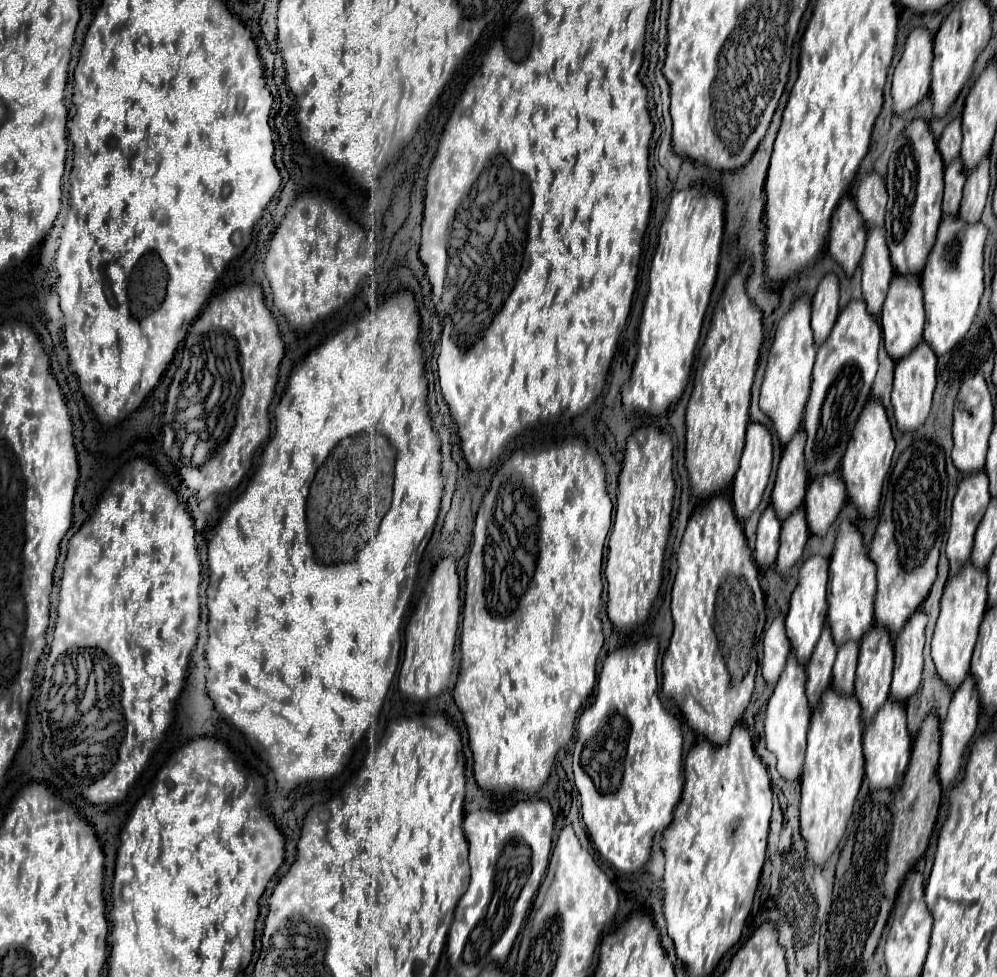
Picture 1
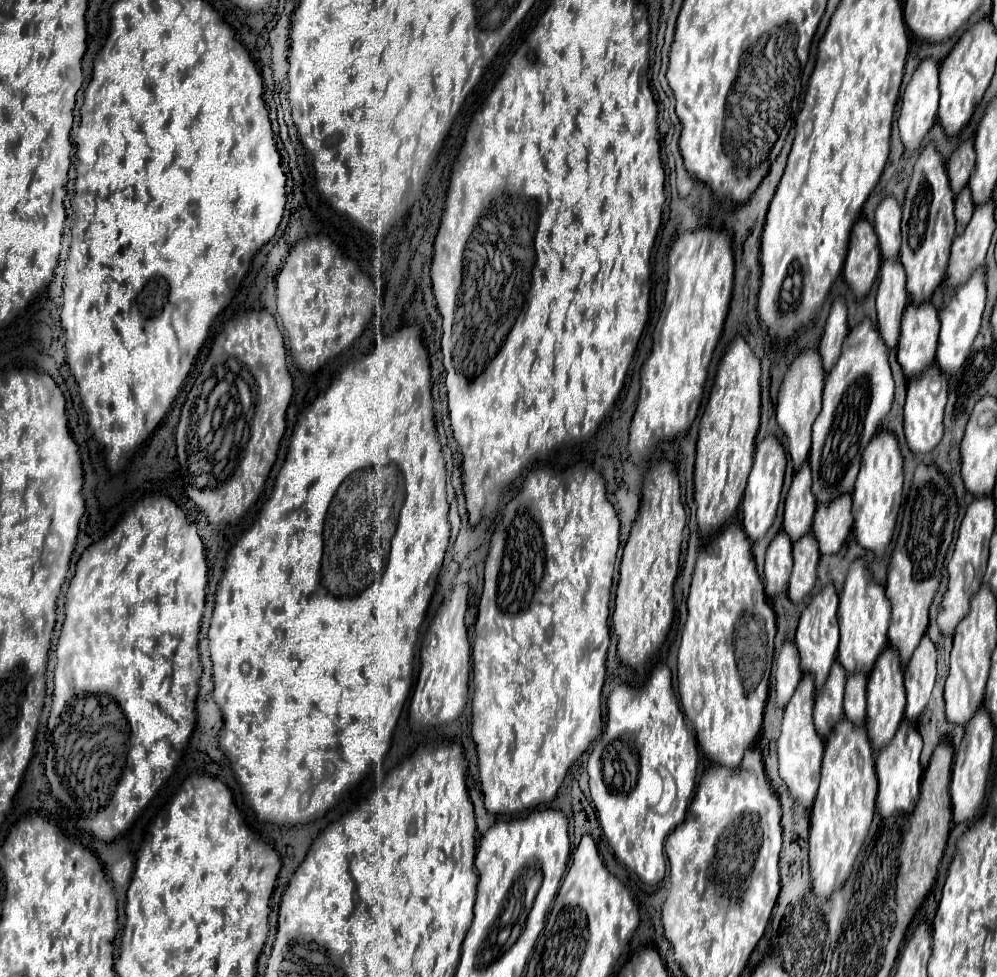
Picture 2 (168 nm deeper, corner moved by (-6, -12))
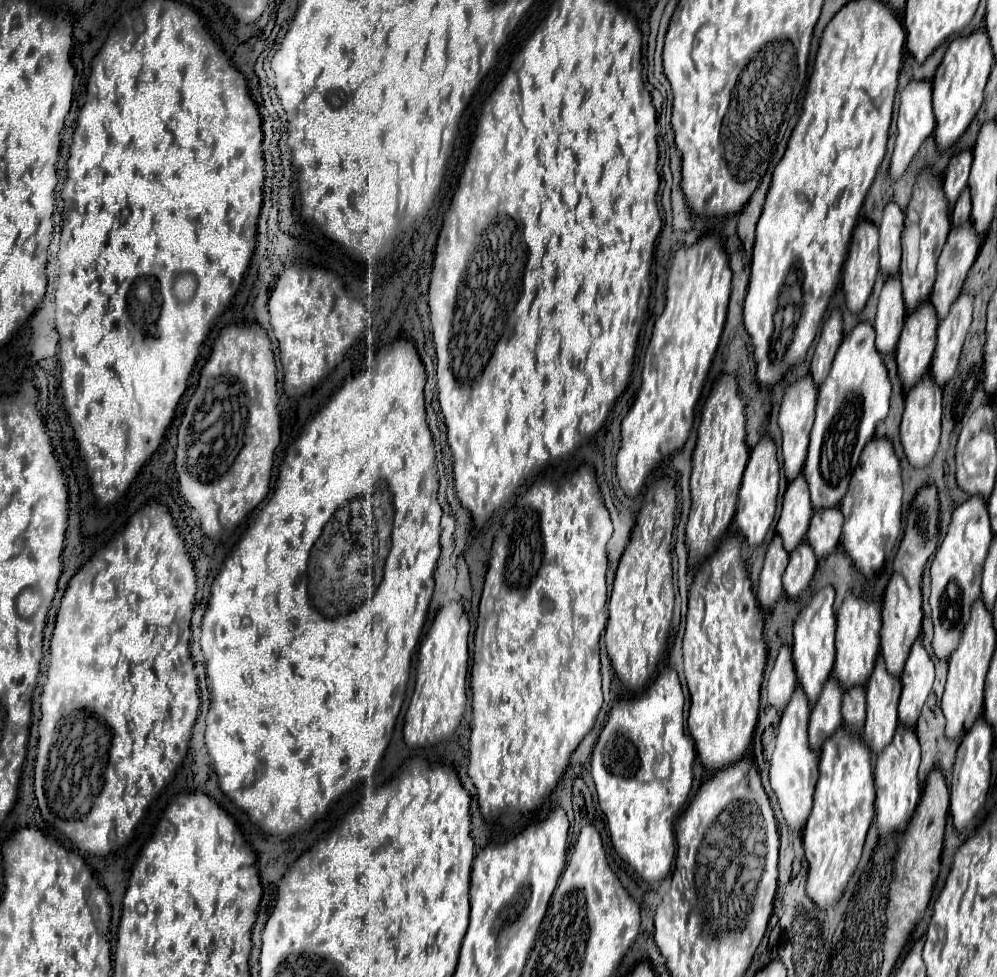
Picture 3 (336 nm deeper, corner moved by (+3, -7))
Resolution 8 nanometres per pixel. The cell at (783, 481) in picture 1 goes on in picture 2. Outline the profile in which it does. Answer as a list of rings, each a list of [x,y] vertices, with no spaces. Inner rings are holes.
[[[805,462],[801,470],[795,474],[785,500],[783,530],[789,534],[793,542],[797,542],[803,534],[811,530],[815,508],[817,508],[817,502],[811,492],[811,468]]]

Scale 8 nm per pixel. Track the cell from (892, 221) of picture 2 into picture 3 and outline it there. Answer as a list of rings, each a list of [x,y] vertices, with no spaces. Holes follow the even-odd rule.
[[[888,203],[880,221],[880,271],[890,277],[900,269],[900,233],[904,213],[896,203]]]

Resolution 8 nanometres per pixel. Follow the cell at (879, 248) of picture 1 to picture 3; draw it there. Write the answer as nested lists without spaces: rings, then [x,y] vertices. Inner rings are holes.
[[[892,275],[884,281],[884,287],[880,291],[878,299],[878,311],[876,311],[876,349],[880,353],[892,353],[894,345],[898,343],[898,333],[902,331],[902,321],[906,317],[906,307],[902,299],[900,279],[898,275]]]

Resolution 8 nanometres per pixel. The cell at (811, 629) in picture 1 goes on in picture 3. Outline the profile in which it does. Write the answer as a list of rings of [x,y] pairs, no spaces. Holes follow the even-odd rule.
[[[824,587],[820,589],[812,599],[810,603],[798,613],[796,621],[794,621],[794,643],[792,643],[792,657],[794,657],[794,667],[796,667],[796,675],[798,675],[798,681],[810,701],[810,705],[814,705],[814,701],[818,699],[818,693],[822,691],[822,685],[826,683],[826,679],[830,677],[832,673],[832,667],[834,667],[834,631],[836,631],[836,617],[834,617],[834,587]]]

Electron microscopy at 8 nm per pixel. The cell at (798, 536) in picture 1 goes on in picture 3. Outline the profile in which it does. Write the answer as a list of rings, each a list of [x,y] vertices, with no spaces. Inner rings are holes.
[[[804,541],[790,553],[790,563],[782,577],[786,595],[796,599],[808,587],[814,575],[814,569],[816,569],[816,555],[810,549],[810,545]]]

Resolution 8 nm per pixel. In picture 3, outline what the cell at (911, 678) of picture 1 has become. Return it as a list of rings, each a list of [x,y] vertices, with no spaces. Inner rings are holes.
[[[922,635],[914,641],[910,649],[900,681],[902,697],[898,705],[898,719],[902,725],[914,727],[934,681],[934,663],[922,645]]]

